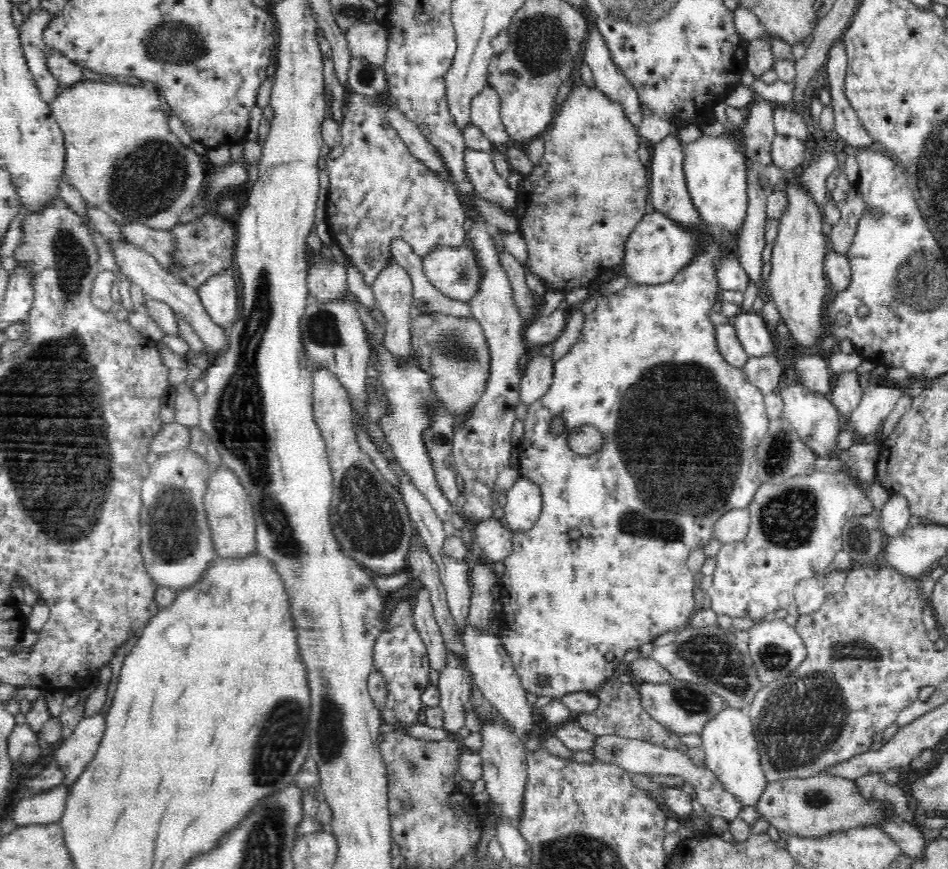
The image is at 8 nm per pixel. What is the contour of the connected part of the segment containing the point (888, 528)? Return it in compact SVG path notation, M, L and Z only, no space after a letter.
M890 492L888 502L880 509L878 515L882 532L889 538L898 536L908 529L910 516L913 514L906 497Z

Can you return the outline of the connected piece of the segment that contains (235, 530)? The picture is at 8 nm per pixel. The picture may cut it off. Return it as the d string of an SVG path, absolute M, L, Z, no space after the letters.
M225 467L210 472L207 480L203 507L211 532L211 543L219 558L250 558L257 554L256 527L246 489L238 482L234 472Z

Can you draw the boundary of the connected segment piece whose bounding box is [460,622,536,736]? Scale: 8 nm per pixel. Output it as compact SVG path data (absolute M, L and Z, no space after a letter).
M466 622L465 625L460 630L460 636L472 682L478 685L486 701L490 702L491 706L499 711L505 722L515 728L515 733L518 736L524 733L530 734L533 728L536 727L533 719L533 706L527 700L518 673L515 671L510 655L506 652L501 639L498 635L489 632L488 629L479 630L476 626L472 626L470 622Z

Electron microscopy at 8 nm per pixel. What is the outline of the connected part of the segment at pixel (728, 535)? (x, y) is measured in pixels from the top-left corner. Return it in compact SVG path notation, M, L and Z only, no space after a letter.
M747 507L732 509L718 518L713 532L725 545L729 541L741 541L748 534L750 524L751 516Z

